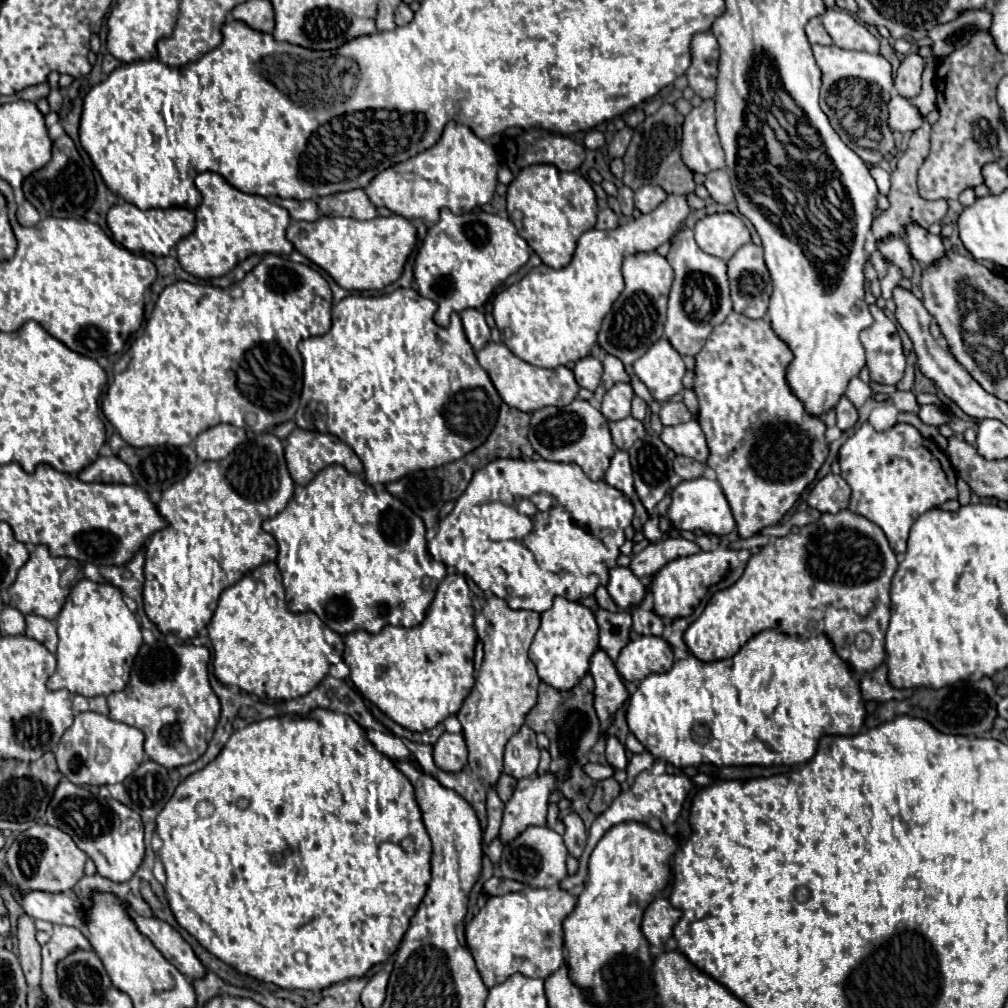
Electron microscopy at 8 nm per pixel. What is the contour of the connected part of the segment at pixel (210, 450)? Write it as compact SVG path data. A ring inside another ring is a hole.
M218 424L204 430L196 442L194 450L200 460L222 460L226 458L242 440L246 438L244 428L236 428L232 424Z

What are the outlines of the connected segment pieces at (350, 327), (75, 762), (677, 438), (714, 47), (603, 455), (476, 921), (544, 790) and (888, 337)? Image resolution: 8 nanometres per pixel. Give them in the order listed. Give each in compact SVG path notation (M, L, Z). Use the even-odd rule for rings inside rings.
M398 288L392 294L384 294L384 296L360 296L360 294L350 294L344 300L340 300L334 310L332 310L332 328L322 334L322 336L310 336L306 340L302 340L298 344L298 350L304 358L304 388L302 388L302 396L300 396L300 408L296 412L296 424L298 428L304 430L324 430L330 432L334 436L338 436L342 442L346 442L362 460L364 464L364 476L368 484L388 484L394 480L400 480L402 476L410 474L410 472L418 472L422 468L438 468L442 464L454 462L458 458L462 458L464 454L472 452L474 448L478 448L486 436L492 432L494 428L494 420L498 416L498 408L502 398L498 396L488 372L478 364L476 354L470 346L470 342L466 340L460 316L454 312L450 326L442 328L432 320L432 314L436 312L436 304L434 300L428 300L424 296L420 296L416 290L412 288ZM312 406L318 406L320 410L324 410L324 424L322 424L322 416L316 418L312 416Z
M82 712L74 718L74 724L64 732L64 736L58 744L58 750L55 752L58 770L70 782L74 782L78 786L84 786L84 784L104 786L104 784L122 782L126 776L130 776L134 772L134 768L138 768L138 764L144 758L142 740L144 740L142 732L134 726L114 722L108 716L102 716L102 714L96 714L96 712ZM100 744L110 748L108 762L97 761Z
M696 420L678 424L678 426L666 426L660 434L660 440L672 448L676 454L694 458L698 462L708 460L708 442L704 438L704 432Z
M710 30L694 34L690 44L690 54L692 54L692 64L686 70L690 88L700 98L714 98L718 56L720 56L720 48L714 34Z
M576 398L572 404L564 408L548 406L532 412L528 440L544 460L574 462L594 482L604 478L604 472L610 466L610 458L616 452L610 438L610 430L608 430L608 420L602 416L600 410L596 410L594 406L590 406L590 402L582 398Z
M524 888L488 898L484 908L466 924L466 944L488 988L520 972L528 978L546 978L564 964L562 920L574 910L576 898L562 888Z
M550 772L530 778L518 780L518 786L512 798L504 806L502 824L498 838L506 846L514 838L518 838L528 826L544 826L546 824L546 810L548 810L548 796L556 788L558 780L550 776Z
M870 304L874 324L860 334L860 342L866 350L866 366L870 380L876 384L898 384L904 376L906 356L900 334L890 318L876 306Z

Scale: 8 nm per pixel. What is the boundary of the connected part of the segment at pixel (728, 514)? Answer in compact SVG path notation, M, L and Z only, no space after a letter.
M704 476L694 480L684 480L672 490L672 502L668 506L668 518L672 520L674 528L678 530L702 530L706 534L730 534L736 530L736 522L732 516L732 510L726 502L726 496L716 480L708 480Z

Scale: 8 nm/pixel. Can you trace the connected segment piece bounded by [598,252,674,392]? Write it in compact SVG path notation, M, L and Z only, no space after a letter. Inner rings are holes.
M638 252L624 260L622 276L624 276L626 288L614 302L610 314L604 318L602 330L598 334L598 344L608 354L614 354L616 358L620 358L624 362L628 374L632 376L634 392L636 390L648 392L648 388L634 376L632 362L638 360L638 356L642 356L642 352L646 352L646 348L650 348L650 344L654 344L654 340L662 338L662 328L666 322L668 292L670 292L674 274L672 274L672 266L668 264L668 260L664 256L660 256L658 252Z

